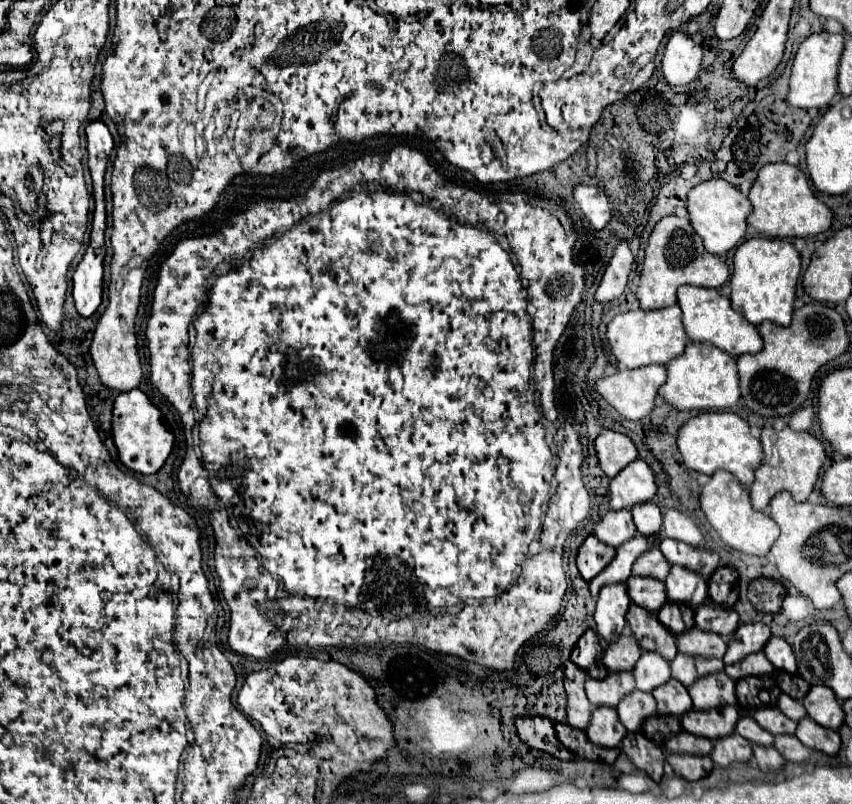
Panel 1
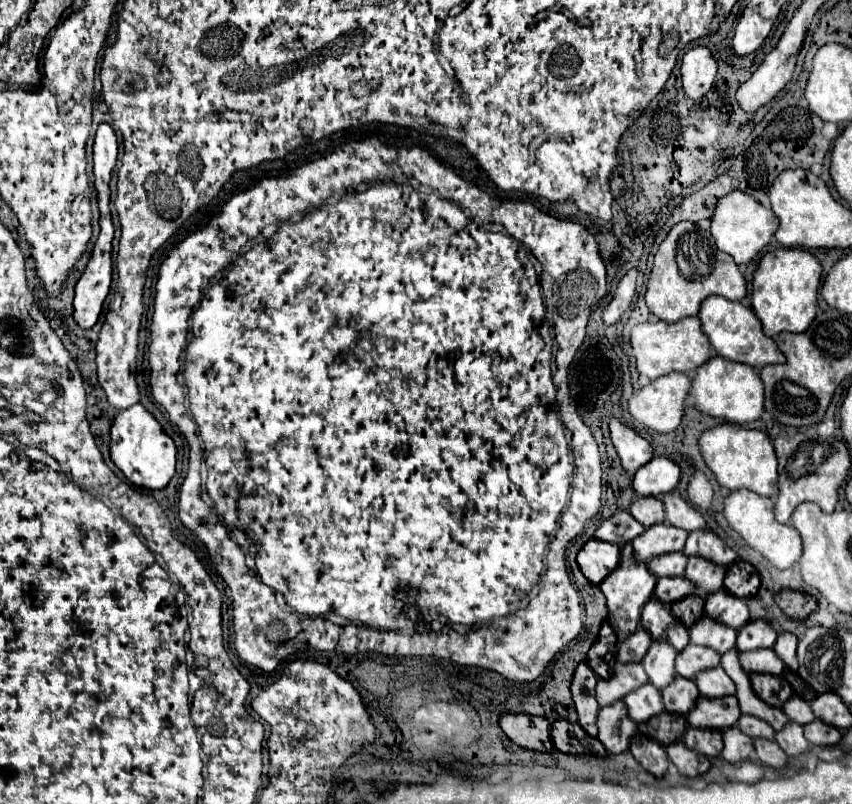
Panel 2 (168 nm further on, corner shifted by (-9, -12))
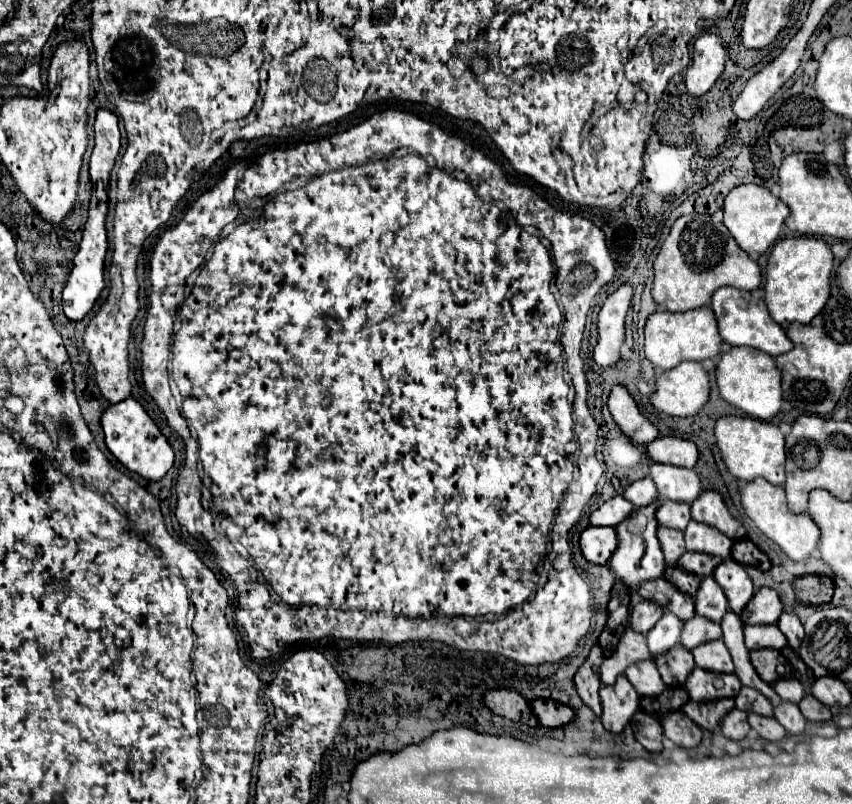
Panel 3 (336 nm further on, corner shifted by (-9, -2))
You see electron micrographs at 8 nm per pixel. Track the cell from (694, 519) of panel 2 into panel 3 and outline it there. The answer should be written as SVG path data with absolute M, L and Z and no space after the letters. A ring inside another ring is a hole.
M650 462L650 478L654 480L662 500L692 504L702 492L700 478L694 468L678 468L670 464Z

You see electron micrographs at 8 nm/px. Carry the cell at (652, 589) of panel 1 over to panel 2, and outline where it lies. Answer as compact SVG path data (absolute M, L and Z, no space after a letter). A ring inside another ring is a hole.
M672 576L672 578L660 578L656 588L654 588L654 596L664 602L664 604L672 604L678 602L686 596L694 594L694 586L684 580L682 576Z

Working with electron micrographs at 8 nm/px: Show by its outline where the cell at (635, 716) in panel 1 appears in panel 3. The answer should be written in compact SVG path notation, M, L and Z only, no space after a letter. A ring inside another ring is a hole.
M650 658L632 664L630 668L626 668L624 674L628 676L628 680L632 682L640 696L658 696L666 690L666 684L662 682L656 664Z

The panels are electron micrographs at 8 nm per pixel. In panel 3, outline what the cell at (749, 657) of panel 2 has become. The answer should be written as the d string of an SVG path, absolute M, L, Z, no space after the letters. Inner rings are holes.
M748 624L744 628L746 636L746 646L748 650L758 650L758 648L774 648L782 650L786 646L786 636L780 632L776 624Z

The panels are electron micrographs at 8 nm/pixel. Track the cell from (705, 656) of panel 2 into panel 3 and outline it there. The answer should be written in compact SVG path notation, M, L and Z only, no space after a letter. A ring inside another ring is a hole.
M694 614L690 620L684 622L682 626L682 646L686 646L688 650L700 646L702 642L708 642L708 640L716 640L716 638L722 638L722 630L720 630L720 624L714 622L714 620L706 620L698 614Z

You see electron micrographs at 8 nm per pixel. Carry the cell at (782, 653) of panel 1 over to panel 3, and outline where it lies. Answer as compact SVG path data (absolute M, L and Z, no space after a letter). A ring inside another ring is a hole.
M784 612L776 624L778 624L778 628L784 632L788 644L790 644L794 650L798 650L798 646L800 646L800 642L802 642L802 636L804 636L804 628L802 628L802 622L798 620L798 616Z

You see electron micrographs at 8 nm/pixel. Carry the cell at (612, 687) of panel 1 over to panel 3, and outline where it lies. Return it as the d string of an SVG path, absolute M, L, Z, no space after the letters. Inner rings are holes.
M626 628L614 654L602 662L602 674L600 674L602 684L614 684L616 676L622 674L630 664L644 660L648 656L650 652L648 652L646 636L634 632L632 628Z

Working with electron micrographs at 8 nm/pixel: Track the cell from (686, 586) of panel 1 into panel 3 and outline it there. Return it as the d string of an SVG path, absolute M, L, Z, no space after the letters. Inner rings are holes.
M692 520L686 530L686 550L690 552L704 552L704 554L714 554L724 558L730 558L730 550L732 550L732 540L728 536L722 536L722 532L718 532L716 528L710 528L706 524L698 524L696 520Z

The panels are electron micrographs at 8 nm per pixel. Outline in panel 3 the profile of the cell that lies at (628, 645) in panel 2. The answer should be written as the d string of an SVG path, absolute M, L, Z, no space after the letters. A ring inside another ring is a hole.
M640 600L630 612L630 624L636 632L646 634L664 614L664 608L658 608L652 600Z

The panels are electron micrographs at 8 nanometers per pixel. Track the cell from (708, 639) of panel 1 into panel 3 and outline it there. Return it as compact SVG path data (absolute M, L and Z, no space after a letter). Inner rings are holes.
M712 574L702 578L694 600L696 600L696 614L706 616L706 618L710 618L714 622L720 622L722 616L728 610L726 596L724 596L720 584L714 580Z

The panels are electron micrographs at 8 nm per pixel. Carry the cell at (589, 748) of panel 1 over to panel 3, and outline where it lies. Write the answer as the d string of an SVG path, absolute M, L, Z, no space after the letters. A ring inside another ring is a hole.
M536 698L532 700L532 708L538 716L538 722L542 726L566 726L572 722L574 718L574 710L556 702L556 700L550 700L550 698Z

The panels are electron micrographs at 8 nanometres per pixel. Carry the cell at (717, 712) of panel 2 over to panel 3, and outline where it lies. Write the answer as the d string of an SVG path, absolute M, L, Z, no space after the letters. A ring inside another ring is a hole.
M694 668L686 680L686 690L694 702L710 702L718 698L734 698L742 684L736 674L706 672L704 668Z

